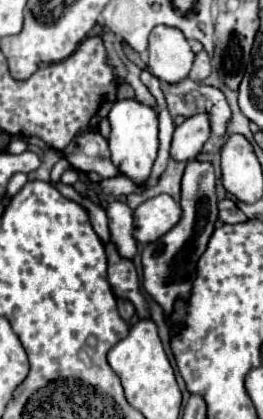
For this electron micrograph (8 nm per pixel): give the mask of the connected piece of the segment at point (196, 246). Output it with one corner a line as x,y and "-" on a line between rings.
192,159
186,163
186,171
182,177
182,217
176,227
172,227
158,241
148,243
142,251
142,271
144,271
144,289
162,305
166,319
172,313
172,305
176,299
188,299
192,281
196,277
198,257
204,253
208,239
214,231
214,223
218,219
216,209
216,177
214,167
208,161

